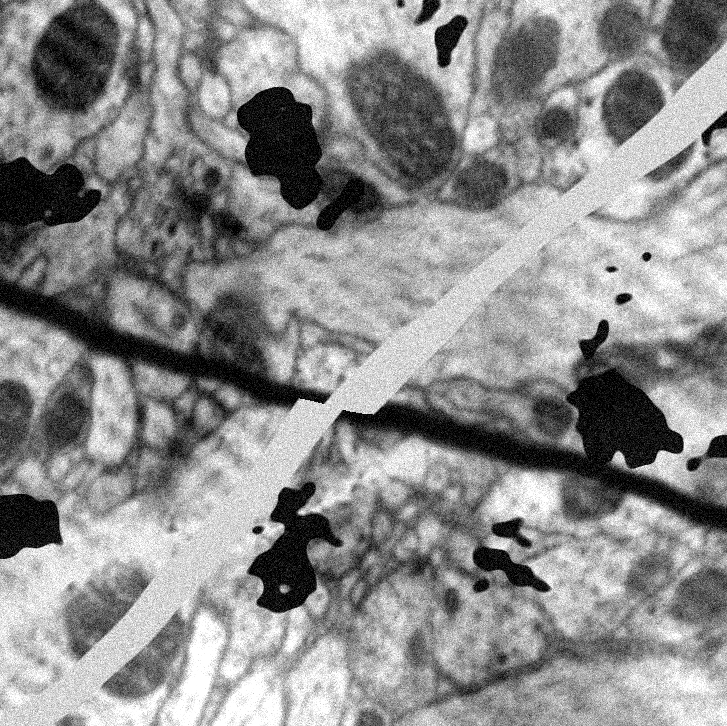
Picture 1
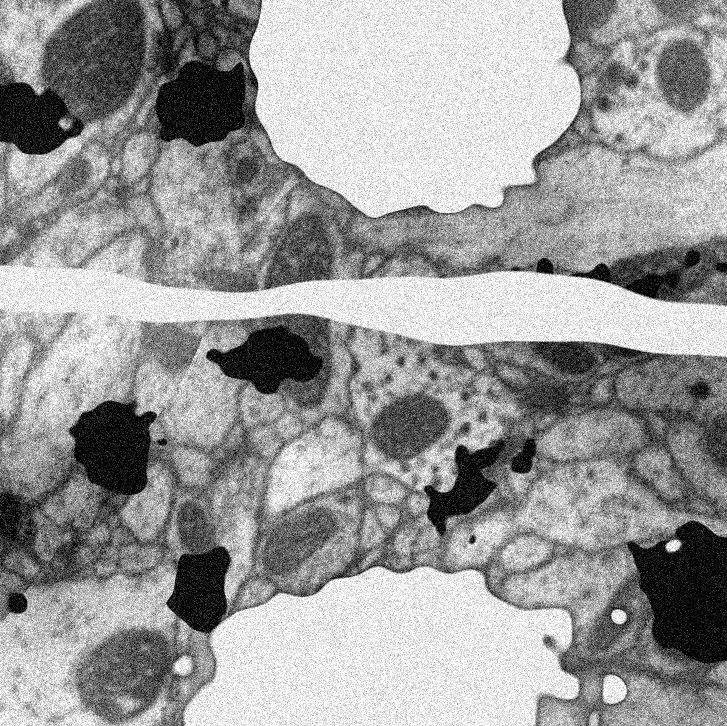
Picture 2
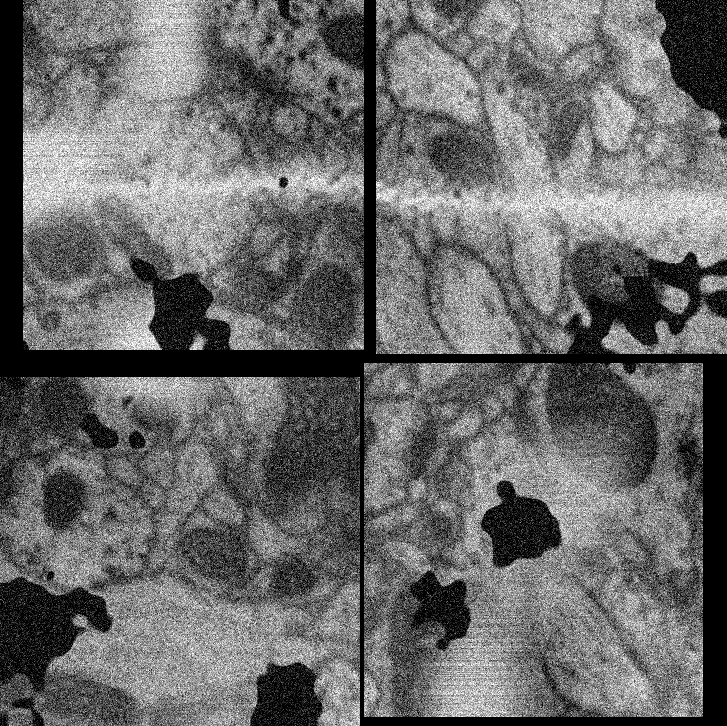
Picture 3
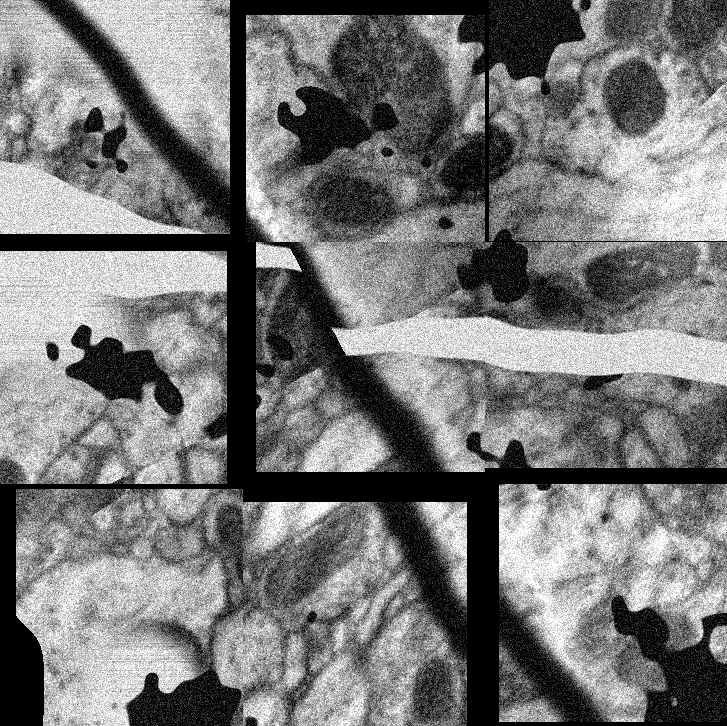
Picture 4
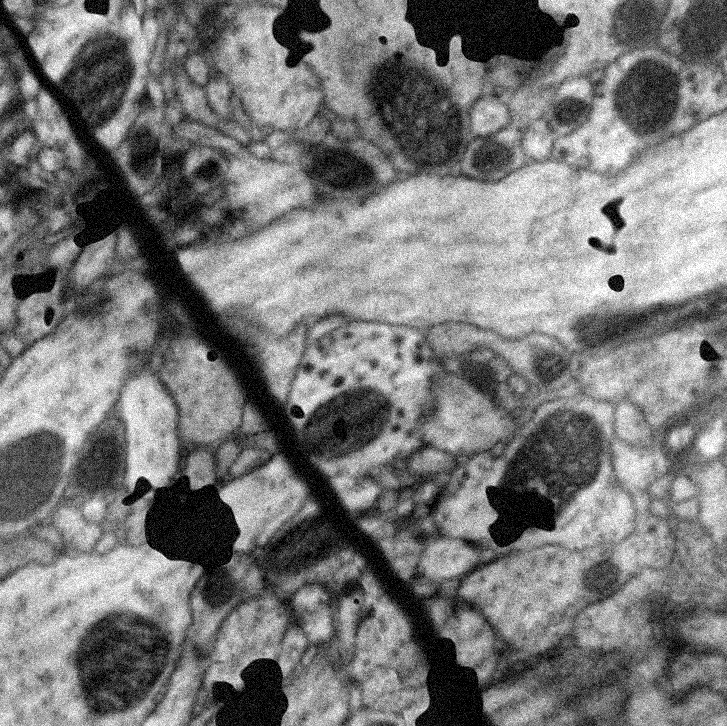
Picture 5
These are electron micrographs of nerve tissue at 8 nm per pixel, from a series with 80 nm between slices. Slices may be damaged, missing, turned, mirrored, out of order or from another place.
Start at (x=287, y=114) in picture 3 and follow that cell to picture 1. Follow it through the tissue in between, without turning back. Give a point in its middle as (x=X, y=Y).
(x=478, y=471)

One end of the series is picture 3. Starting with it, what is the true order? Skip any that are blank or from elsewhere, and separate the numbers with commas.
3, 2, 4, 1, 5

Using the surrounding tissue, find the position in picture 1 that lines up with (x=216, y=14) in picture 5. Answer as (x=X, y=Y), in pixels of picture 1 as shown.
(x=209, y=26)

